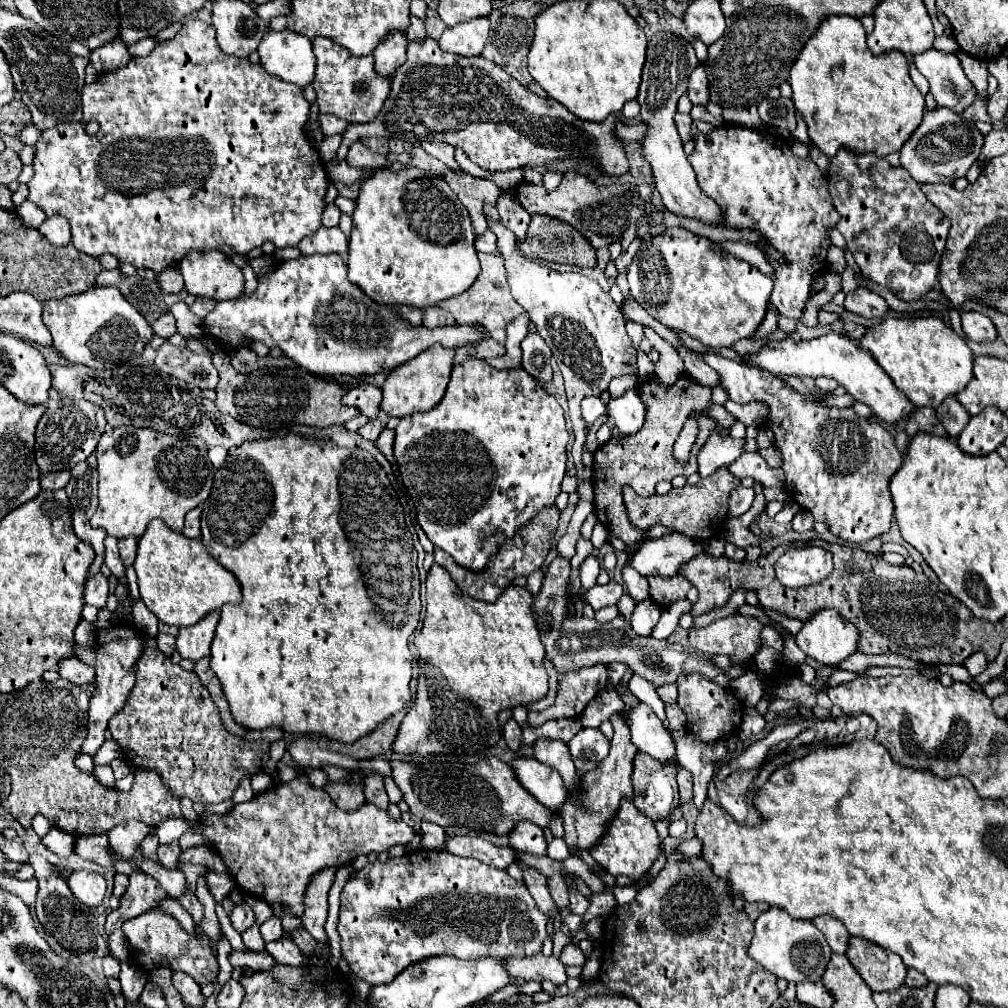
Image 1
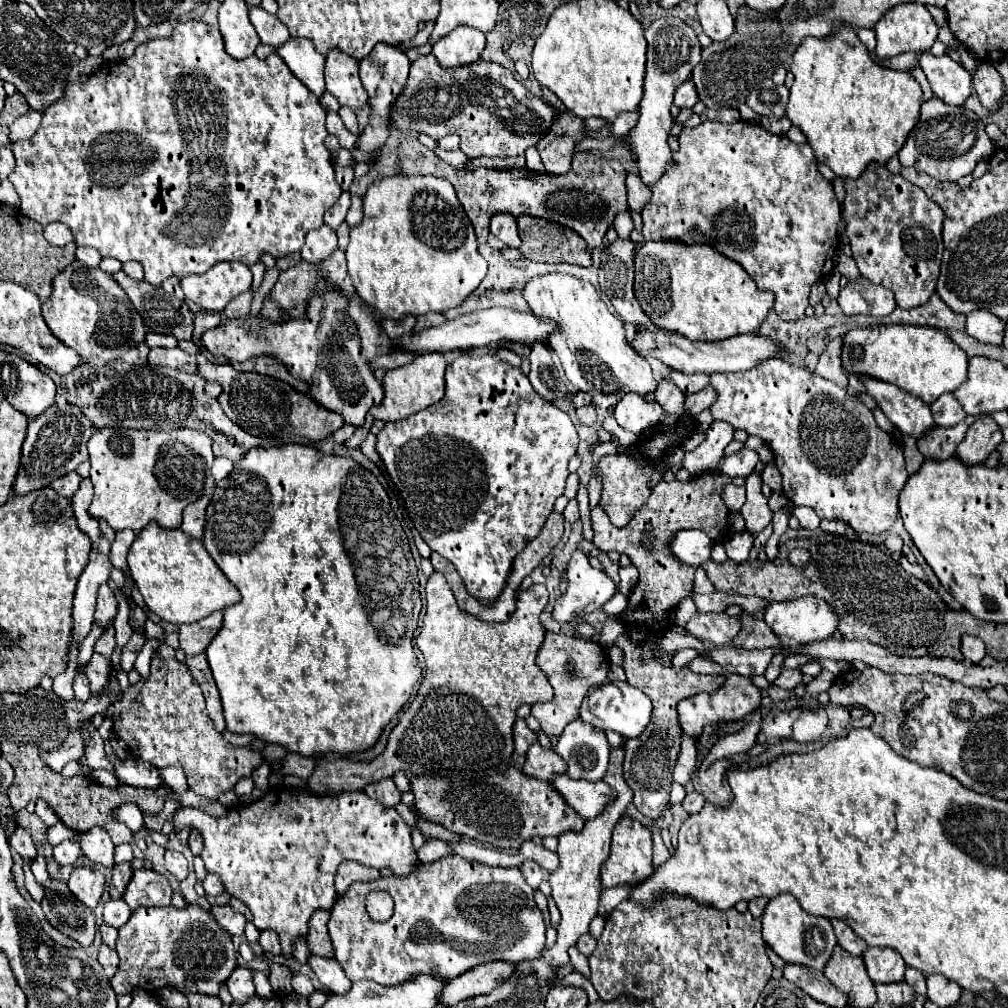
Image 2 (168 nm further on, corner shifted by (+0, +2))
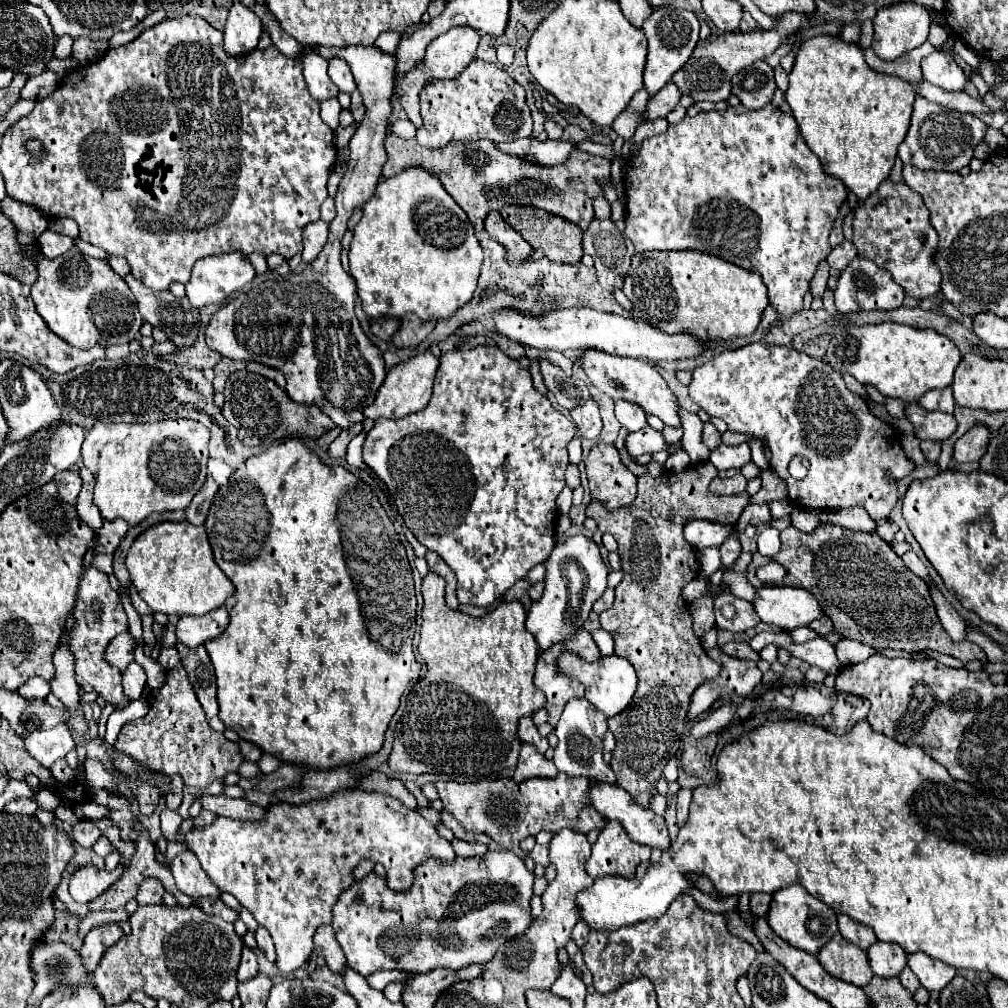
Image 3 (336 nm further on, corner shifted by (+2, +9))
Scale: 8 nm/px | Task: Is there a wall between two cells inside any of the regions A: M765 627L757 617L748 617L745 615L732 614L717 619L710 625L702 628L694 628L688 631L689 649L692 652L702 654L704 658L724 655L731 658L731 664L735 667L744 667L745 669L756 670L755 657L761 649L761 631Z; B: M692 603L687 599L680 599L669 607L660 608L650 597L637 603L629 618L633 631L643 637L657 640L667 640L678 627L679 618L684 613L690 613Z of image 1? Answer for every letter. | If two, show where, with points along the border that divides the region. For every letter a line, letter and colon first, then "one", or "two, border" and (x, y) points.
A: one
B: two, border (662, 608), (658, 621), (650, 632), (651, 635)

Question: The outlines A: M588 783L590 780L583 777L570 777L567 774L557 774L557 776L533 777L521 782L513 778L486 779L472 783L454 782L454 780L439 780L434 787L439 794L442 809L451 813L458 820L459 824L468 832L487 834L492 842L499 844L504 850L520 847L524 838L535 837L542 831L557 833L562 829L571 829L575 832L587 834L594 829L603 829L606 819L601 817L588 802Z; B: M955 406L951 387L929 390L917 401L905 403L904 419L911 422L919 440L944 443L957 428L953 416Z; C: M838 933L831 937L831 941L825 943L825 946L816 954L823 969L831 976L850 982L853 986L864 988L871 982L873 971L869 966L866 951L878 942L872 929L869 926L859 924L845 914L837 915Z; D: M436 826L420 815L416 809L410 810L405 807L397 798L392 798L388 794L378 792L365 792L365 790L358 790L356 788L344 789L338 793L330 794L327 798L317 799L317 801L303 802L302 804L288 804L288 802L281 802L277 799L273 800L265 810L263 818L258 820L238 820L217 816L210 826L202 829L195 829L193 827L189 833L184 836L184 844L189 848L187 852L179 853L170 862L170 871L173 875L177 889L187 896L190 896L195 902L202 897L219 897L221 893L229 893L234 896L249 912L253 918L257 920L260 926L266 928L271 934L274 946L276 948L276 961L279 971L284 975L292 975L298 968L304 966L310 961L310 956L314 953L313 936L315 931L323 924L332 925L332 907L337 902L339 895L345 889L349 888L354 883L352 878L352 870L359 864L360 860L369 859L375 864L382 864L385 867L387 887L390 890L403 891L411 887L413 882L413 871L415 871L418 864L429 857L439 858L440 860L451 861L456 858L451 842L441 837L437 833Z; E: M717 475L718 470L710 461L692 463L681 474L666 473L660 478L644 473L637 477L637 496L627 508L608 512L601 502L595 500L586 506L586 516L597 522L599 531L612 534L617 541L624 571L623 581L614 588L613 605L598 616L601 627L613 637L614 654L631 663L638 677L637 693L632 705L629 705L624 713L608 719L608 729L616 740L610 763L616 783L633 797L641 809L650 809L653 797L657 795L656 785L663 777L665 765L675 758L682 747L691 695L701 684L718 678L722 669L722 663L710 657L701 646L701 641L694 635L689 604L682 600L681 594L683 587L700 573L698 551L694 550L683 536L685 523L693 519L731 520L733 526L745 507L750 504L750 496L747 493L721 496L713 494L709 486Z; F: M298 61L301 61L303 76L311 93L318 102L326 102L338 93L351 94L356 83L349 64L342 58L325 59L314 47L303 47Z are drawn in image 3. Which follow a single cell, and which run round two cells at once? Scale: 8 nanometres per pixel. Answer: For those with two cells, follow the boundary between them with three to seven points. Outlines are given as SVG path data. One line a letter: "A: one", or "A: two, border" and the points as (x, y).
A: one
B: two, border (916, 402), (927, 409), (944, 411), (952, 415)
C: two, border (838, 933), (852, 943), (865, 951)
D: two, border (188, 851), (190, 850), (194, 854), (209, 880), (221, 892)
E: one
F: two, border (328, 59), (327, 75), (339, 91)

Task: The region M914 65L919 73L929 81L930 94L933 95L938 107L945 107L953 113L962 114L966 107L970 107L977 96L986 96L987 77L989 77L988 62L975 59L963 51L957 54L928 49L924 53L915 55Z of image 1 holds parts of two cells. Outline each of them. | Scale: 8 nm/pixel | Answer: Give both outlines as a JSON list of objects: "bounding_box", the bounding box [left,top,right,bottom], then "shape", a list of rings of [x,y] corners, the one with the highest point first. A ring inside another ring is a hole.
[{"bounding_box":[913,48,978,114],"shape":[[[931,48],[913,60],[919,73],[929,81],[930,94],[938,107],[962,114],[977,99],[978,93],[965,76],[957,54]]]},{"bounding_box":[957,51,989,96],"shape":[[[963,51],[957,53],[957,57],[961,62],[961,68],[965,73],[965,76],[969,78],[972,83],[972,87],[975,87],[978,95],[986,96],[987,88],[987,77],[989,77],[988,62],[980,61],[975,59]]]}]

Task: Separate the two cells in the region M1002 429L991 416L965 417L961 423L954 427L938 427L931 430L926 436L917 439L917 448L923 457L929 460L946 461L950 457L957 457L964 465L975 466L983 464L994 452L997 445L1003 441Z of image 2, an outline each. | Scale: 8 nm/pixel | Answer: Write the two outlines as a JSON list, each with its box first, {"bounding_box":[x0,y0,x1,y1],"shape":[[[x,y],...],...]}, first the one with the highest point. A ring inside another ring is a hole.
[{"bounding_box":[917,416,980,461],"shape":[[[980,416],[965,417],[954,427],[938,427],[931,430],[926,436],[917,439],[917,448],[923,457],[929,460],[946,461],[954,457],[957,446],[967,434],[967,431]]]},{"bounding_box":[955,416,1003,465],"shape":[[[980,416],[957,446],[955,457],[964,465],[983,464],[1003,441],[1002,429],[991,416]]]}]

